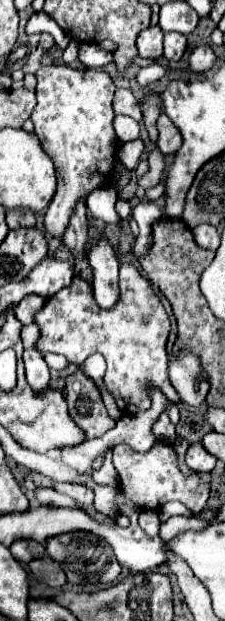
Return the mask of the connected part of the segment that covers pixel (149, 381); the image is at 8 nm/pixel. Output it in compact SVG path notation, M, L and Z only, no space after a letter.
M122 263L118 285L120 299L116 307L102 309L94 299L92 285L82 277L74 277L72 285L58 293L58 303L46 303L40 311L36 311L34 323L40 327L36 347L42 355L60 353L74 365L80 365L92 353L102 353L108 365L104 385L114 395L118 409L126 415L134 415L150 407L152 401L148 385L160 389L172 403L178 405L180 397L166 375L166 341L170 333L168 315L150 281L142 277L134 265Z

